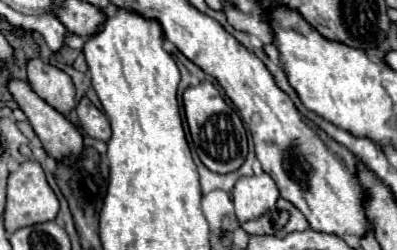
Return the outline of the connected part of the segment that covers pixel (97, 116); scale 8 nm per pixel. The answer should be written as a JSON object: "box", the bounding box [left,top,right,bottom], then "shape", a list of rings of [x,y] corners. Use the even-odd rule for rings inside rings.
{"box":[77,98,109,142],"shape":[[[81,98],[81,102],[77,104],[77,116],[81,120],[81,128],[85,134],[103,142],[109,140],[109,120],[99,108],[95,108],[89,102],[89,98]]]}

